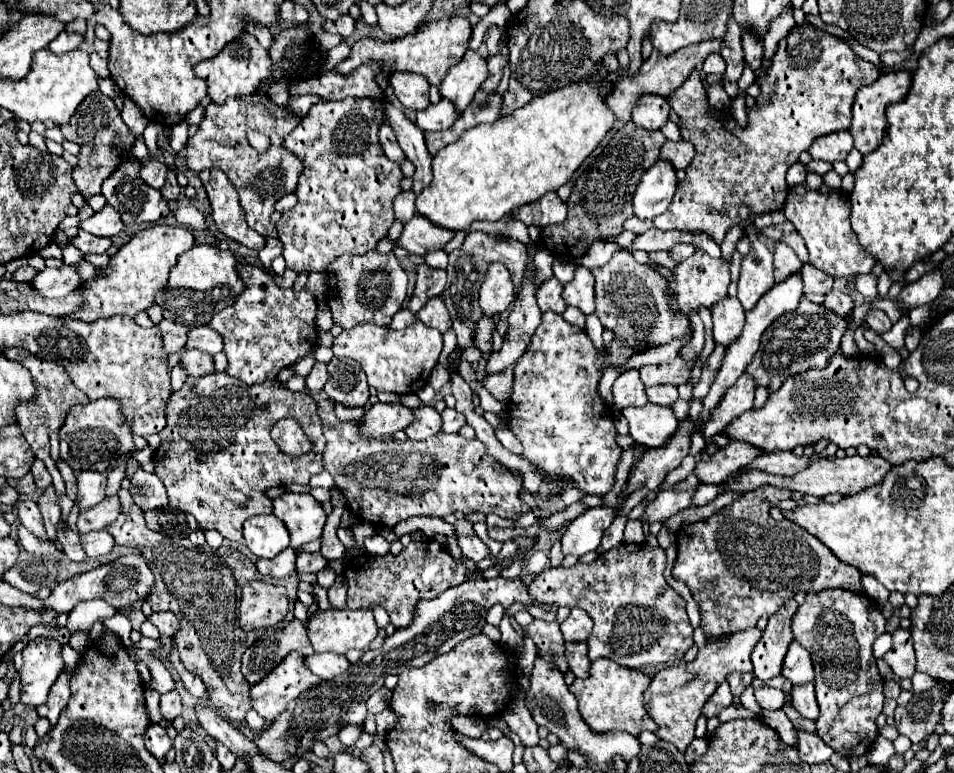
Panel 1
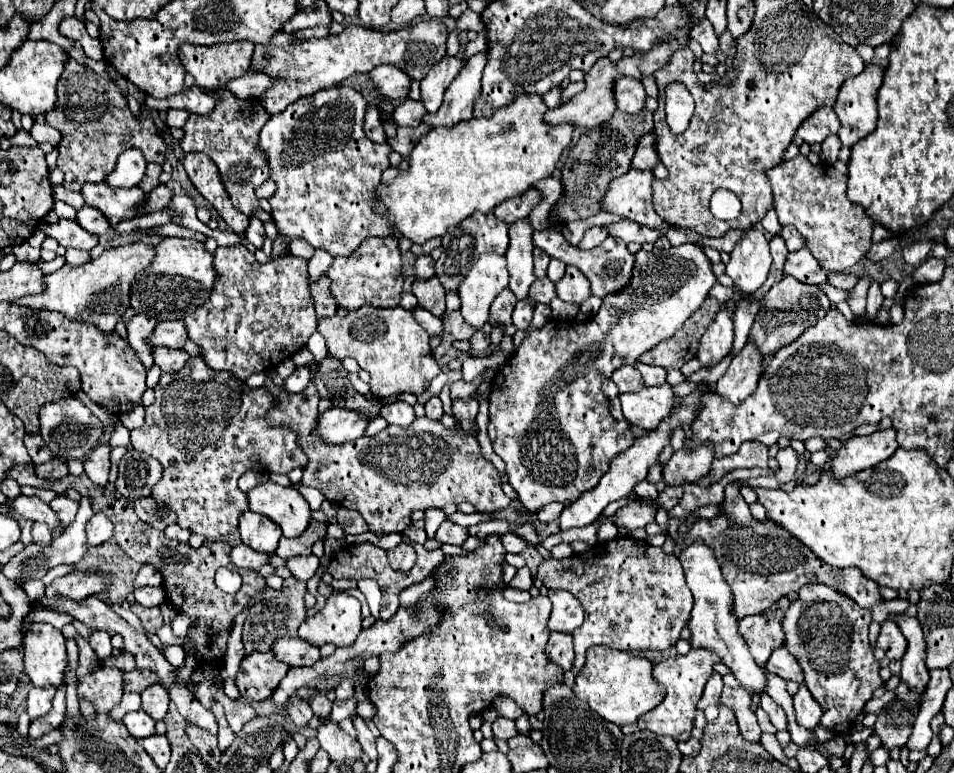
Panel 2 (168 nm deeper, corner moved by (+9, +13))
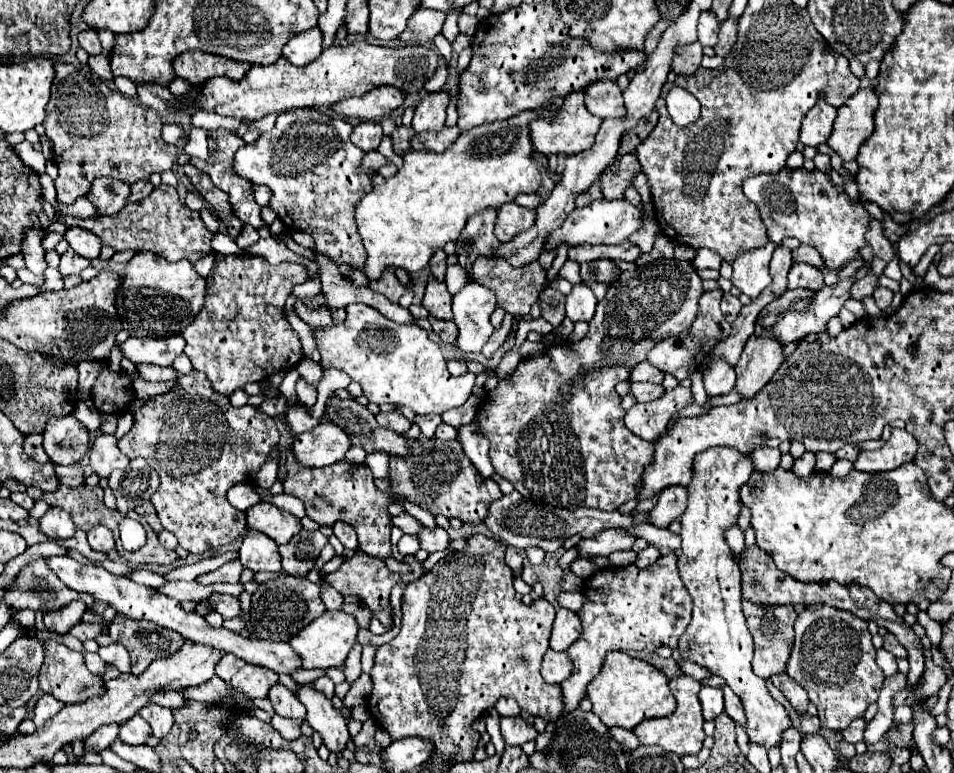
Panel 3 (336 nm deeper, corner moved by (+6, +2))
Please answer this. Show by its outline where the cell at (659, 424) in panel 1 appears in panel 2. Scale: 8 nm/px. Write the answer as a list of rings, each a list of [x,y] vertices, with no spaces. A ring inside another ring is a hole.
[[[667,383],[659,387],[643,387],[637,393],[621,393],[619,401],[623,415],[631,425],[653,431],[659,421],[669,415],[673,407],[673,391]]]

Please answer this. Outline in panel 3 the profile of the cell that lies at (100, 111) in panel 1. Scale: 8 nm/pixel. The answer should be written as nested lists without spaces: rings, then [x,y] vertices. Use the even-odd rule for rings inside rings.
[[[58,62],[54,70],[56,76],[46,106],[44,128],[52,140],[52,160],[58,166],[56,192],[60,202],[72,204],[78,196],[84,196],[90,182],[100,176],[132,184],[136,180],[148,180],[154,172],[162,174],[172,168],[178,150],[160,138],[162,118],[154,114],[154,110],[112,90],[88,66]]]

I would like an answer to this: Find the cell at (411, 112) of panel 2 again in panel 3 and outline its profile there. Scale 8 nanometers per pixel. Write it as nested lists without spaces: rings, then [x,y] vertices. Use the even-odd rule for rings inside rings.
[[[400,126],[392,132],[392,144],[394,144],[394,152],[400,156],[400,152],[408,152],[410,150],[410,138],[414,136],[412,128]]]

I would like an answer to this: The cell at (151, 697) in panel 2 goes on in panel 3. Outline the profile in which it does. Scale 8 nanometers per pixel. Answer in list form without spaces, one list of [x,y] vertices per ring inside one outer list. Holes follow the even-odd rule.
[[[156,704],[144,706],[138,714],[152,726],[152,734],[154,734],[156,738],[164,738],[164,736],[170,732],[172,724],[174,724],[172,710],[170,710],[170,708],[156,706]]]

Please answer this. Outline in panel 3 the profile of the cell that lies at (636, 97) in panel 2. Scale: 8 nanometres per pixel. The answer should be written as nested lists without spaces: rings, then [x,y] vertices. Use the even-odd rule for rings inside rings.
[[[592,82],[592,86],[582,88],[586,94],[586,108],[594,116],[600,118],[622,118],[626,114],[624,102],[622,102],[622,90],[616,82]]]

